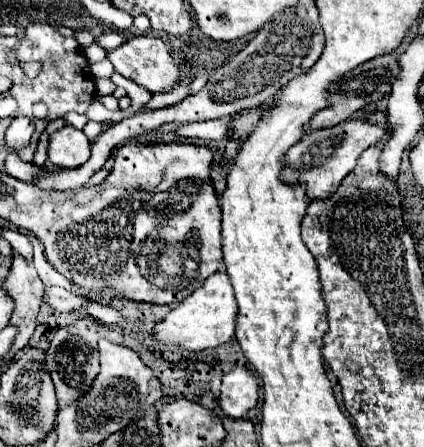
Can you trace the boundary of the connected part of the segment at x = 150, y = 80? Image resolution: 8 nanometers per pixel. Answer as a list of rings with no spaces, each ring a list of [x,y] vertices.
[[[133,36],[133,38],[125,40],[119,48],[107,52],[107,60],[113,64],[115,72],[137,82],[151,94],[171,92],[173,86],[179,82],[179,68],[175,66],[167,46],[163,44],[163,40],[153,38],[153,36]]]

